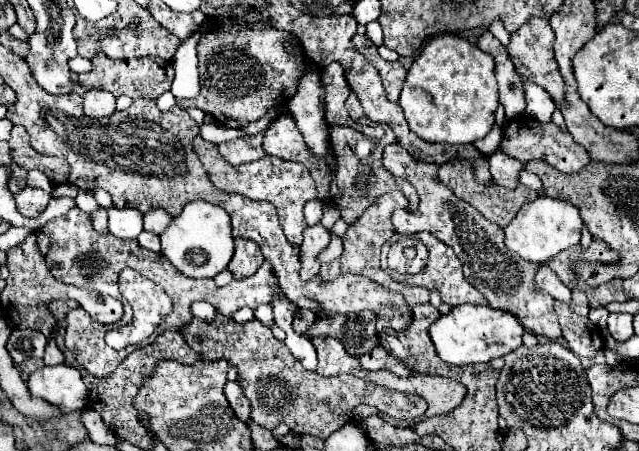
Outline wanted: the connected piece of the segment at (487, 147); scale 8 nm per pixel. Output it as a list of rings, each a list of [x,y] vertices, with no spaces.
[[[493,126],[491,132],[489,132],[485,138],[481,138],[481,140],[475,142],[475,148],[477,148],[479,152],[483,152],[485,156],[491,156],[491,154],[497,150],[497,146],[499,146],[501,136],[503,136],[501,126]]]

